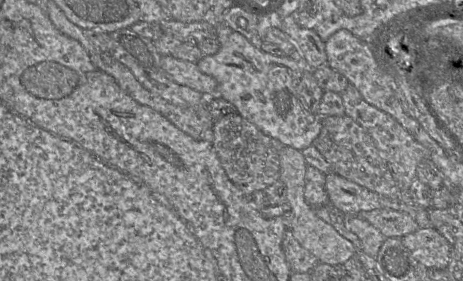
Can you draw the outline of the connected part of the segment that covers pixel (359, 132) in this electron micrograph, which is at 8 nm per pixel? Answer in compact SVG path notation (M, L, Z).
M349 116L323 117L322 129L312 145L319 150L331 165L334 173L378 195L399 200L406 204L413 204L411 203L409 190L403 191L399 188L389 164L380 156L371 136Z

